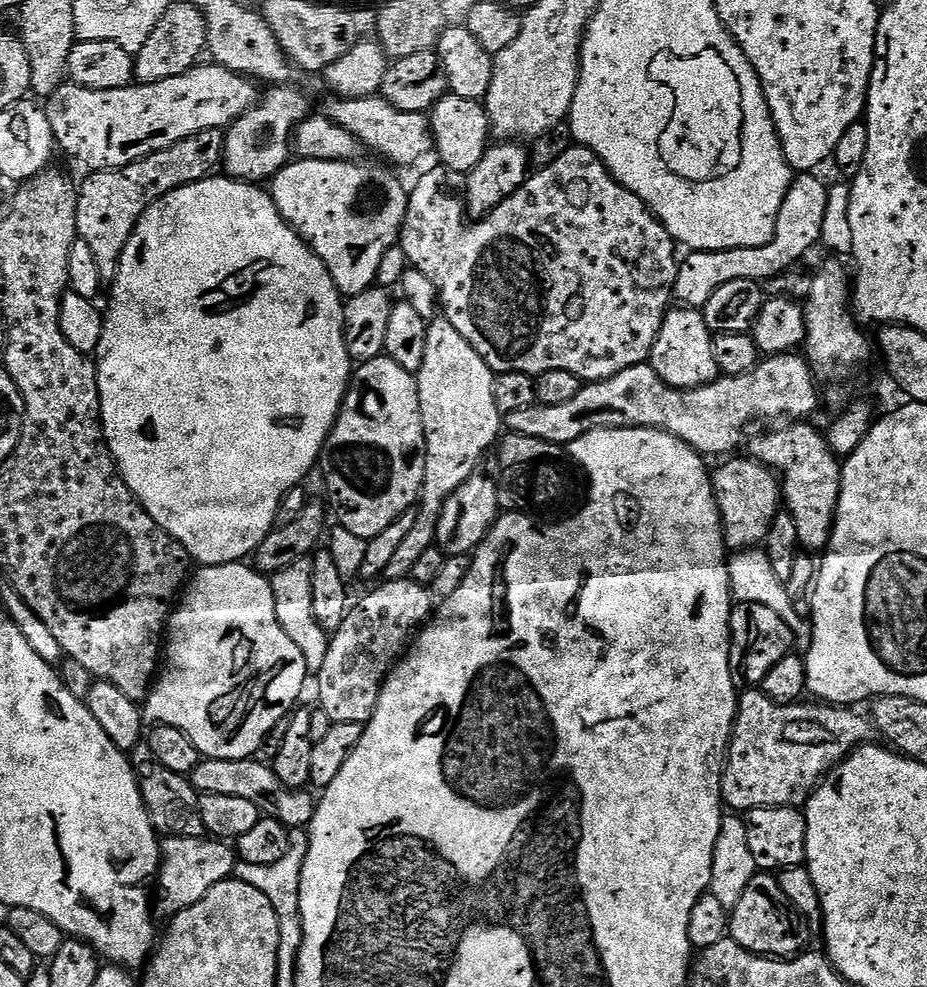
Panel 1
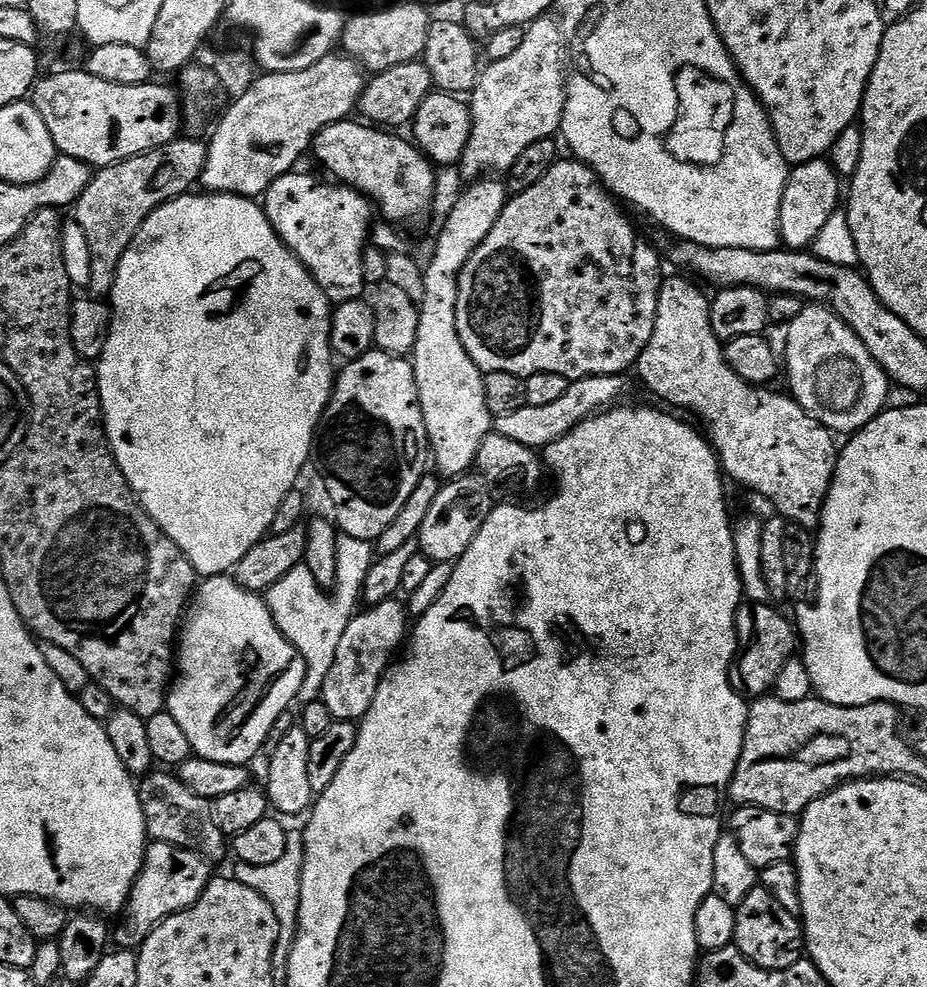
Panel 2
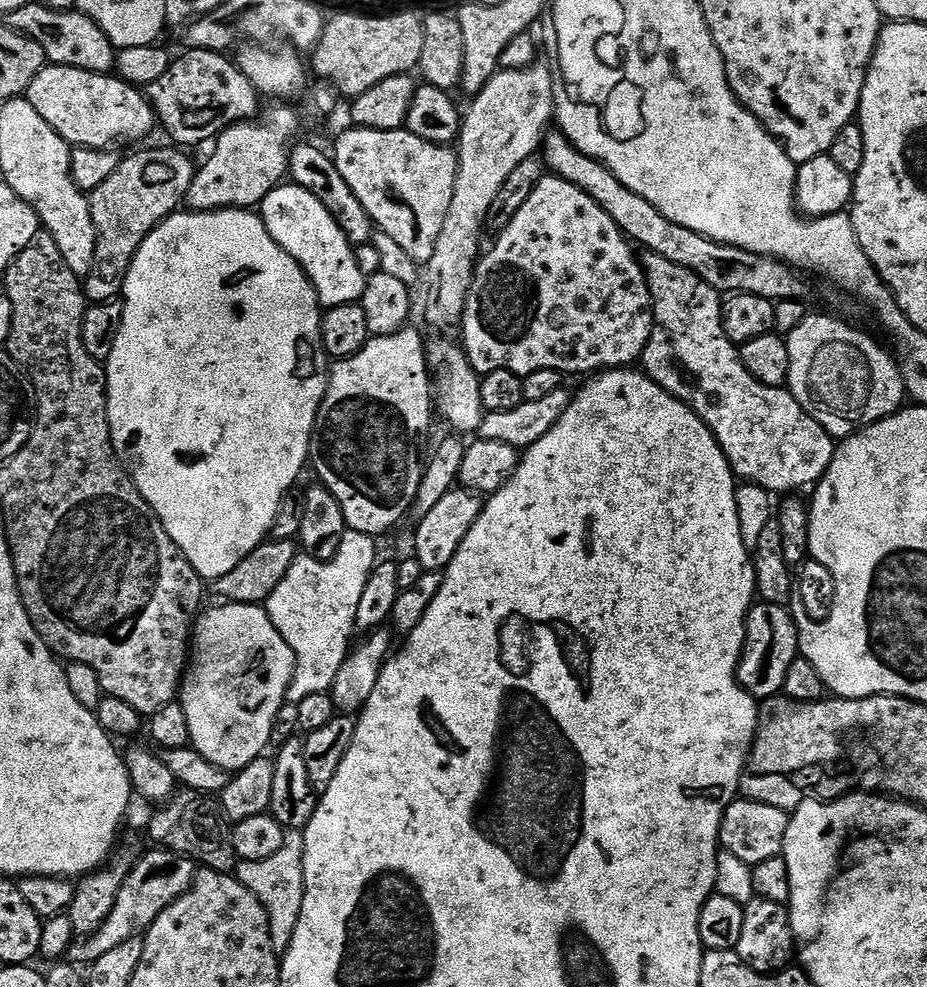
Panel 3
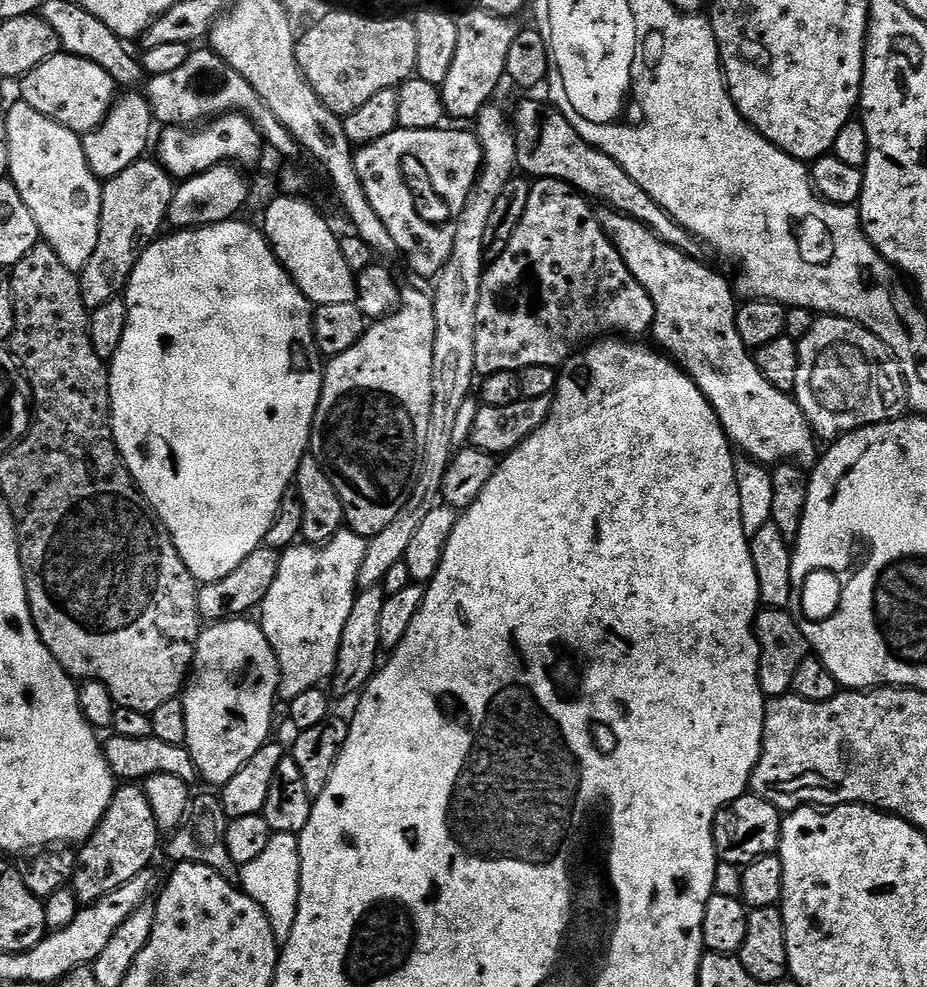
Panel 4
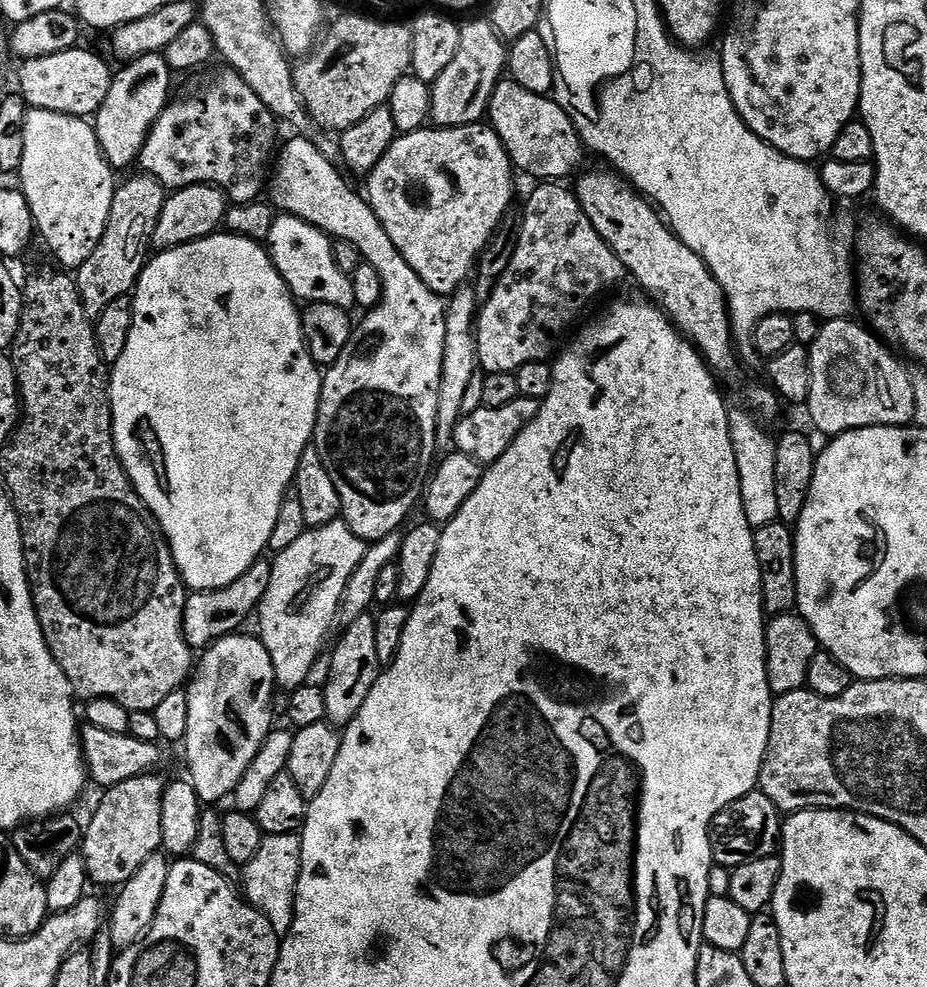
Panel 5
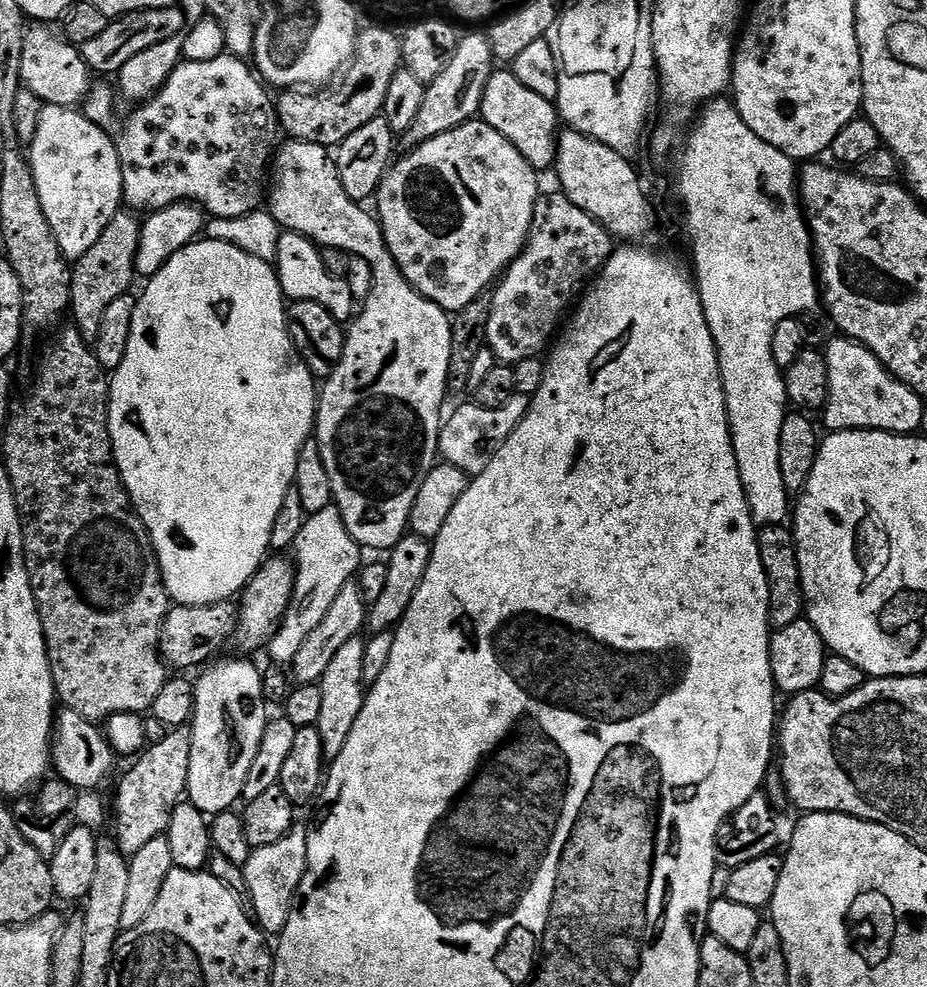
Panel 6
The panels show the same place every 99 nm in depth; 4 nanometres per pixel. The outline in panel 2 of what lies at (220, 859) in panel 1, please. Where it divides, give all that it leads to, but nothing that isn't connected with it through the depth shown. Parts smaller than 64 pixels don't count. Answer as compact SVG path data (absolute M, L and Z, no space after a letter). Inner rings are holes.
M152 842L144 853L144 868L132 883L132 892L124 911L114 924L114 944L120 950L139 950L146 938L164 921L198 902L206 886L214 879L213 865L190 850L170 846L166 842Z

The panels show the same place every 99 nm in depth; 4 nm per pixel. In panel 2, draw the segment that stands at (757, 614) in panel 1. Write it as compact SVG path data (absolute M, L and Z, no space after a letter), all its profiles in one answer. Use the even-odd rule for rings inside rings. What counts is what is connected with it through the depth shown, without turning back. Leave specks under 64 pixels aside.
M768 602L741 603L736 615L736 656L728 677L732 689L745 698L759 698L772 692L778 673L798 652L798 632L788 620Z

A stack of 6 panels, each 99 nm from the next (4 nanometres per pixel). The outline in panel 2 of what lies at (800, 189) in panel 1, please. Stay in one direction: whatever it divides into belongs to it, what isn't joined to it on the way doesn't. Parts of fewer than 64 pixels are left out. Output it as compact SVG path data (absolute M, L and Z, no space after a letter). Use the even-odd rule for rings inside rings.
M827 159L811 160L795 165L789 171L786 190L780 203L780 238L783 247L789 250L808 250L815 245L818 234L824 233L826 222L841 207L842 178Z

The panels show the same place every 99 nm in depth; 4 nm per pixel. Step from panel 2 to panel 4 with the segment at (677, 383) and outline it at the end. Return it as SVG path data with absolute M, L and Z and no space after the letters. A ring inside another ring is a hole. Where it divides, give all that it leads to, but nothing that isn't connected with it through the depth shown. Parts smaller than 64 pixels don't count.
M601 207L598 215L602 230L610 238L614 250L622 254L622 262L626 262L626 270L630 270L630 274L638 278L642 290L650 294L650 302L654 302L651 335L656 336L655 343L675 360L676 365L698 386L698 390L706 394L714 414L718 414L718 422L724 433L728 435L729 441L739 451L741 448L744 451L741 453L747 459L755 460L756 463L765 466L775 466L785 462L801 466L815 465L818 459L818 448L816 452L818 437L812 431L810 422L800 409L795 395L770 386L770 382L762 378L756 365L755 355L742 342L742 334L738 334L736 325L738 296L730 280L727 280L722 273L707 268L704 260L690 258L674 246L662 242L662 238L658 238L645 224L634 218L624 216L620 212L613 212L606 207Z

